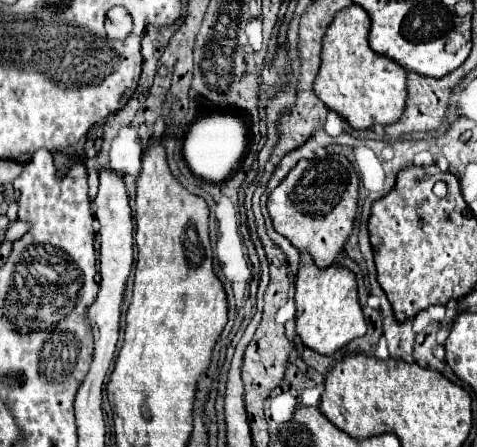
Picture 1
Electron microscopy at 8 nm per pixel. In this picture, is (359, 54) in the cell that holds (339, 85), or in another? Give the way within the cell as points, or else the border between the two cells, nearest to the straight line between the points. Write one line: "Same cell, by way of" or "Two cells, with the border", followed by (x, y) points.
Same cell, by way of (349, 70)

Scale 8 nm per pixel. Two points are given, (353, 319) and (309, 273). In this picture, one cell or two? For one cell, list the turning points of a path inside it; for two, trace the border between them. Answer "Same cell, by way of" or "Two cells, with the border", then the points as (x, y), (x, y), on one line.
Same cell, by way of (333, 304), (320, 296)

